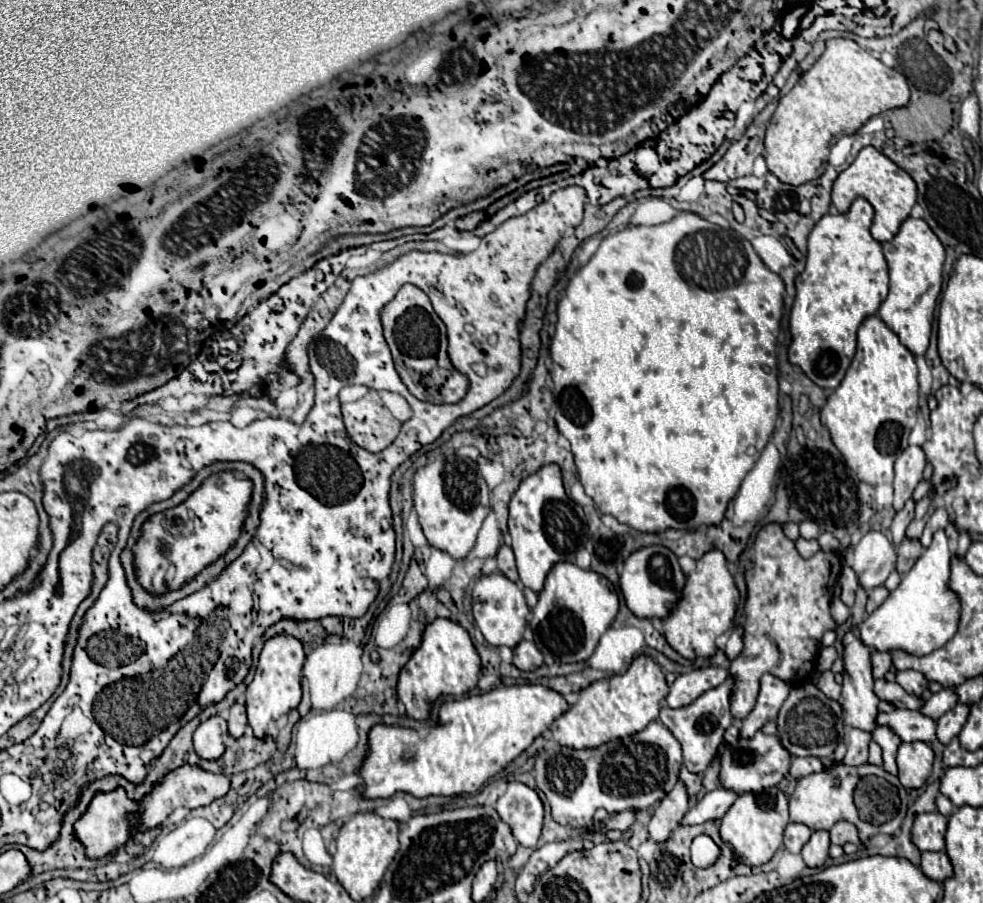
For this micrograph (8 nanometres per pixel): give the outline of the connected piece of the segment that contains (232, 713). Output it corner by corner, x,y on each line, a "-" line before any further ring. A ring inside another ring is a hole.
234,703
228,711
228,733
232,737
242,737
246,729
246,707
242,703

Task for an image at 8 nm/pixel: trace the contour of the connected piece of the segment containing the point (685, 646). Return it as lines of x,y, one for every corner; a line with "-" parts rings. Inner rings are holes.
716,549
708,551
698,561
696,571
688,575
682,601
676,605
674,613
670,613
670,617
664,619
664,635
668,643
686,659
714,657
718,651
714,639
732,629
738,601
740,601
740,593
734,583
734,577
728,571
726,557

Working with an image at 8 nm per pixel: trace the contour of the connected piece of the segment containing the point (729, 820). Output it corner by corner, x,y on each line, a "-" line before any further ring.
774,787
762,793
742,793
738,801
728,809
726,817
720,819
718,829
724,843
732,847
734,857
750,867
764,865
772,859
772,855
782,845
782,833
788,825
788,799
786,795

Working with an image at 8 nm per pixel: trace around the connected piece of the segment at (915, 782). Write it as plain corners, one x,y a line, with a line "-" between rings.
924,741
902,743
898,747
898,779
906,789
920,789
932,773
934,751

